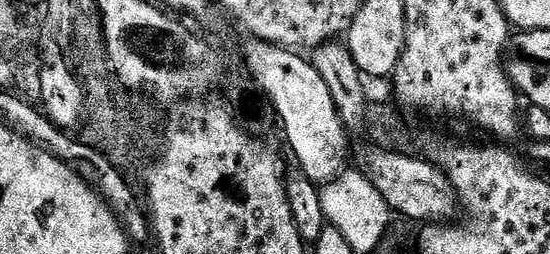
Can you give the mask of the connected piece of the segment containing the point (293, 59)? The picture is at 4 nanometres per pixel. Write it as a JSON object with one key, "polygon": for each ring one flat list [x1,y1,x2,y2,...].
{"polygon":[[265,40,252,41,256,42,243,47,247,73,256,77,261,87,256,86,276,109,276,117,283,129,283,141,289,151,292,149,295,165,316,182,333,179,344,158,346,131,322,76,310,62,300,59,297,51,284,50]]}

